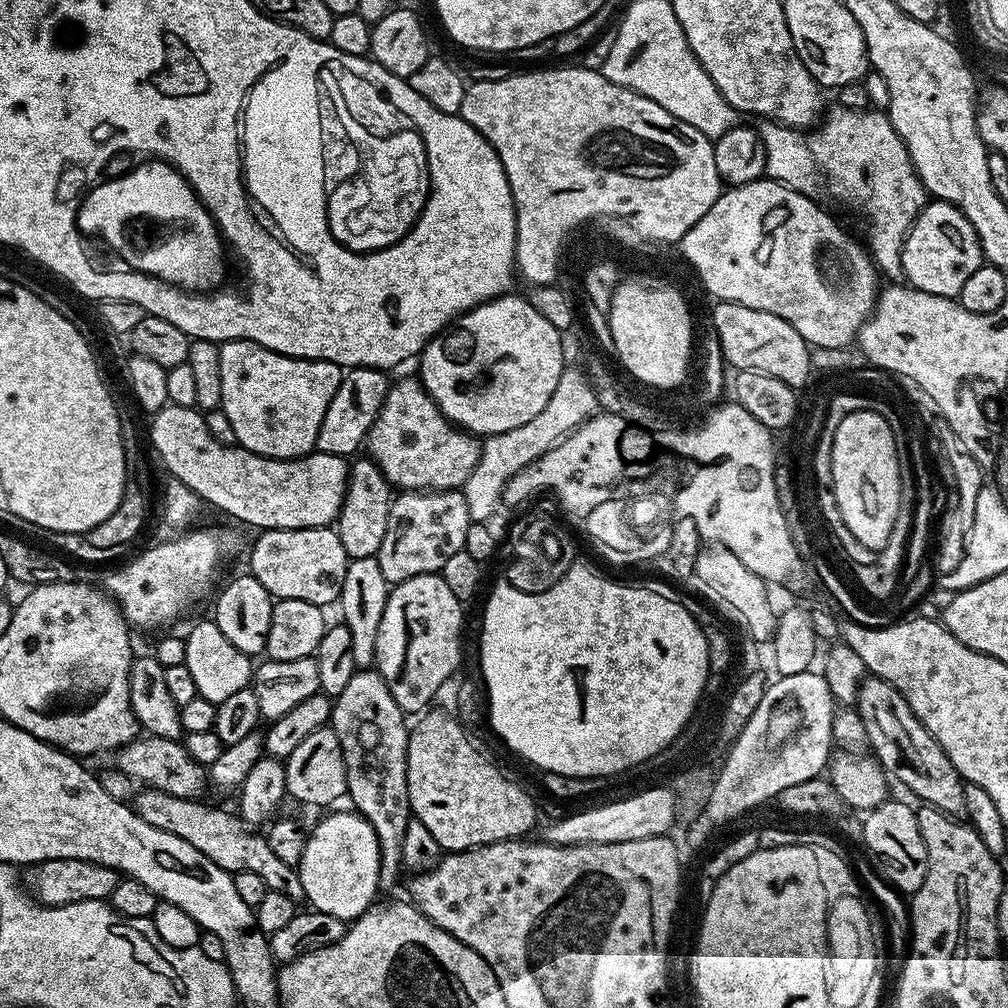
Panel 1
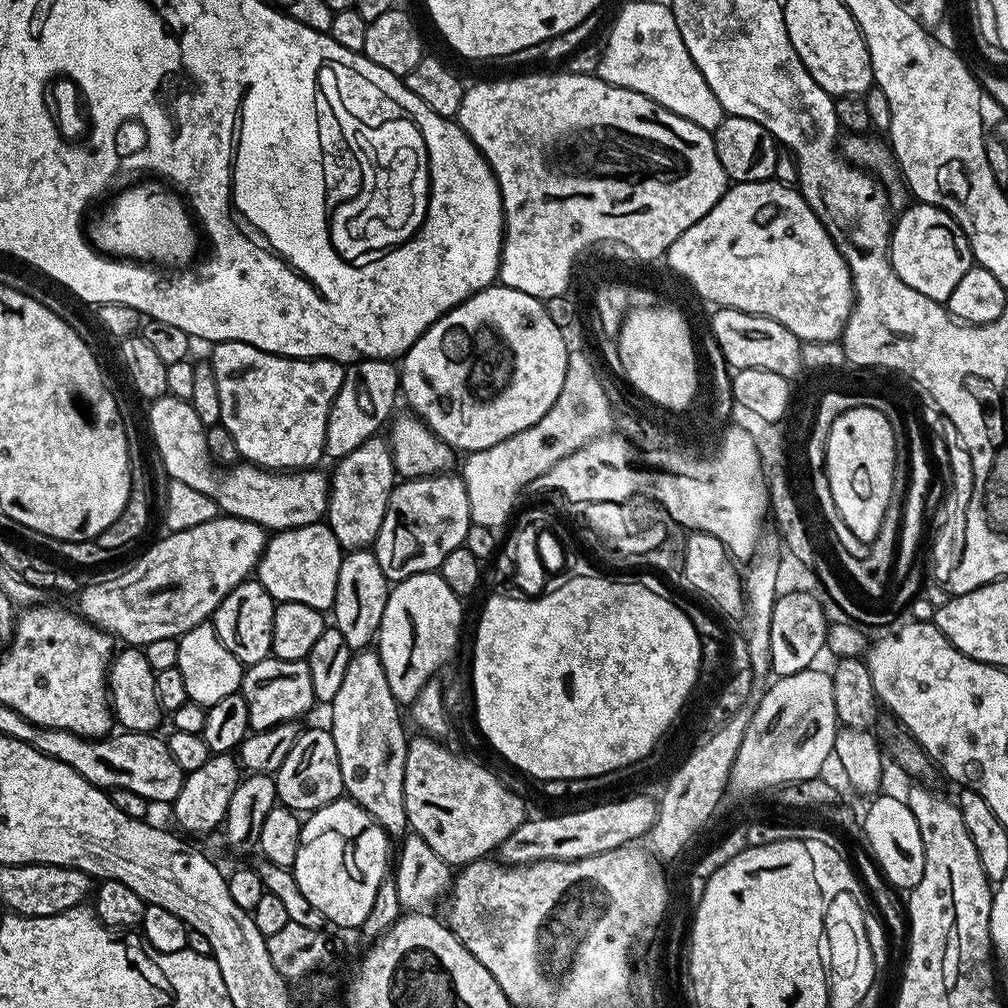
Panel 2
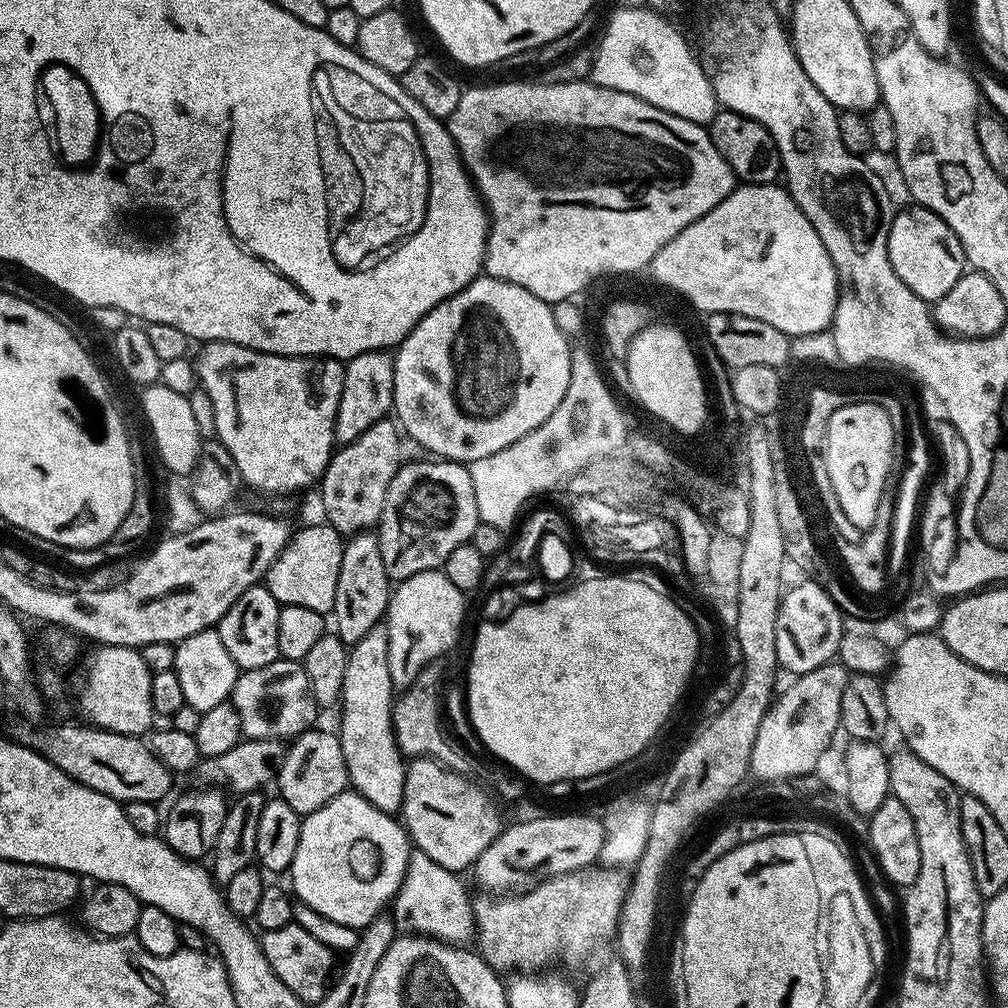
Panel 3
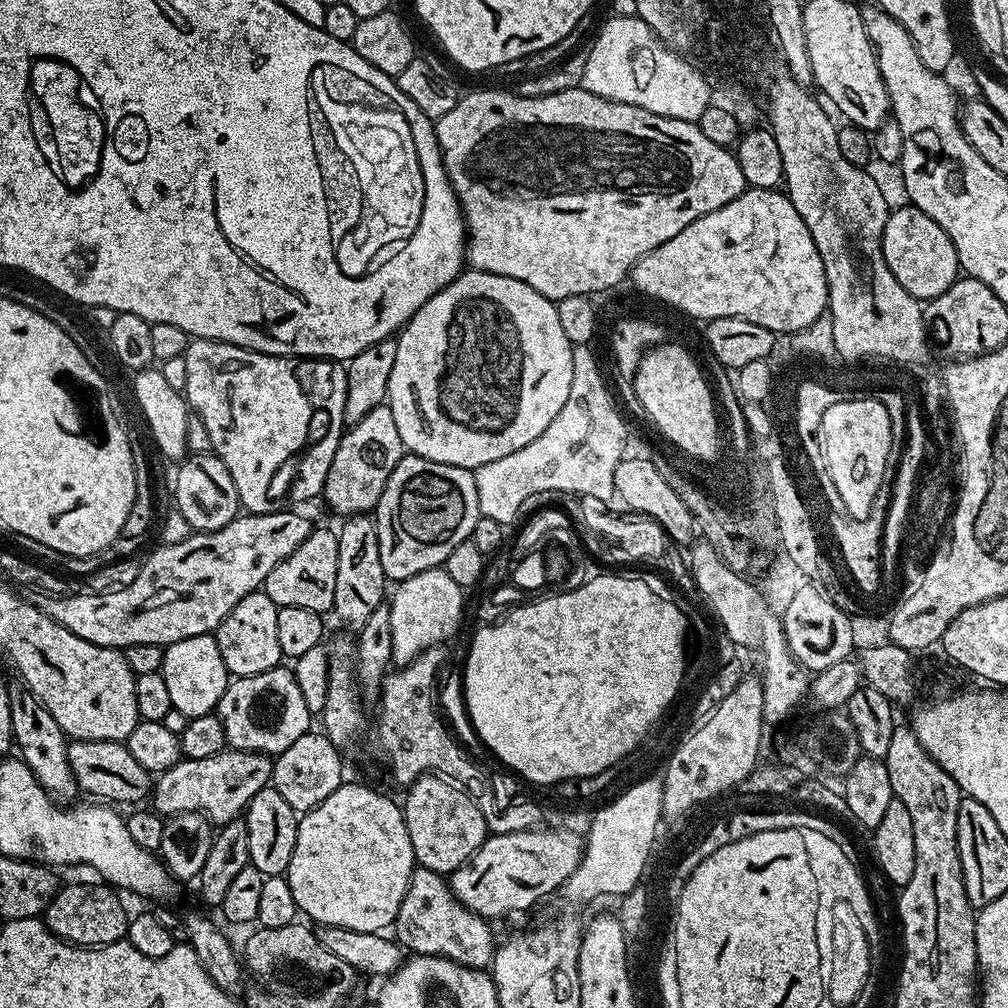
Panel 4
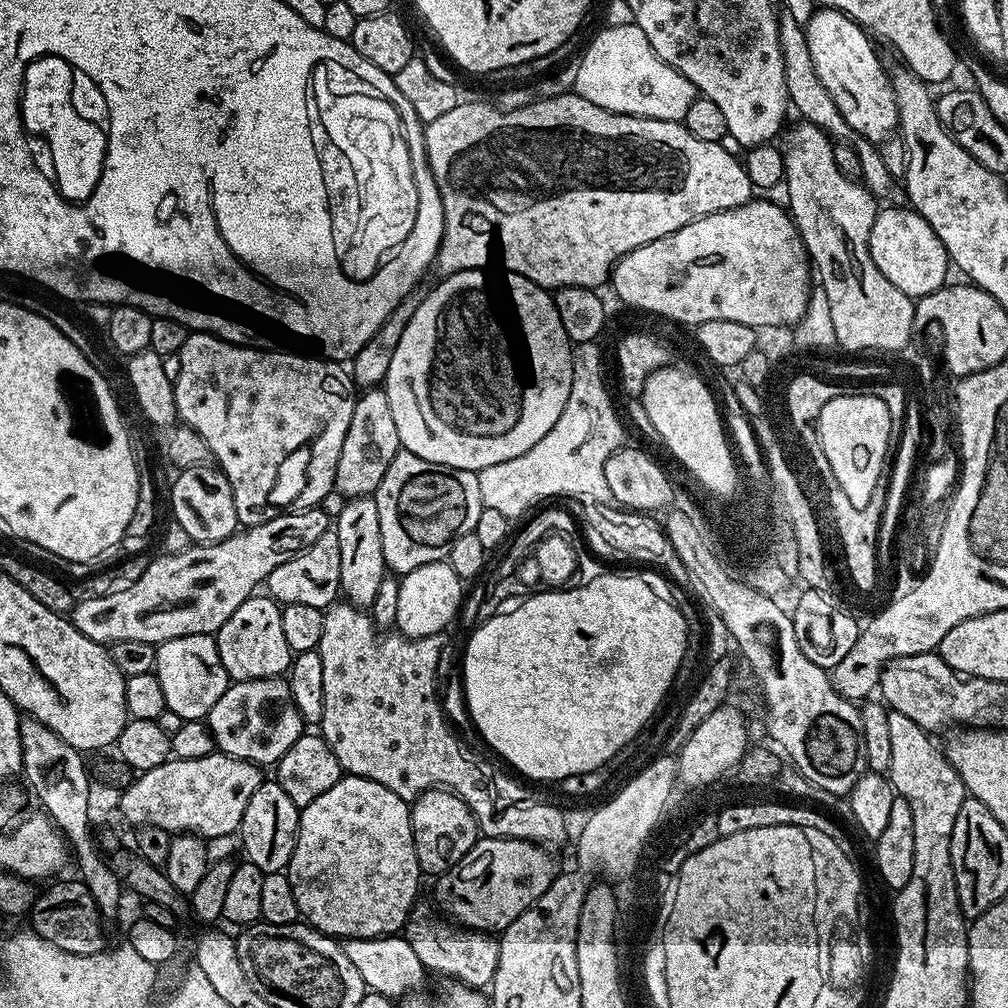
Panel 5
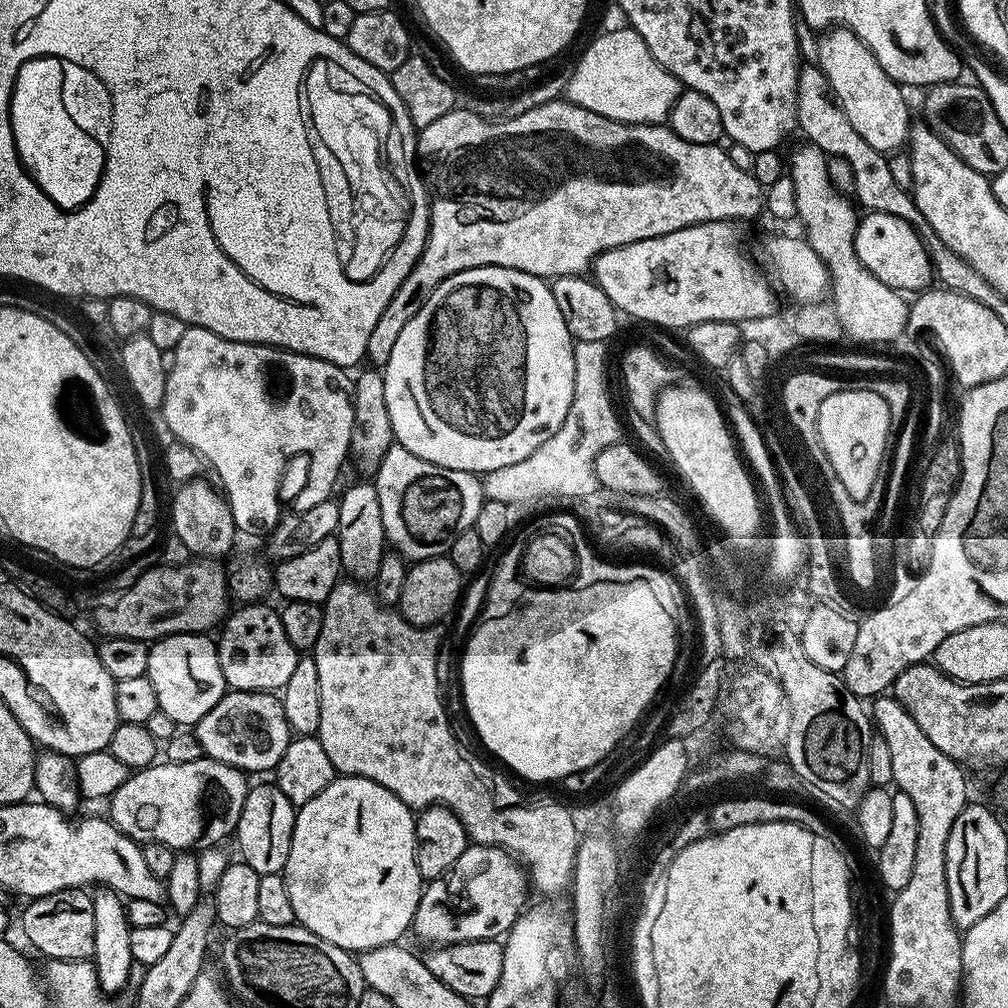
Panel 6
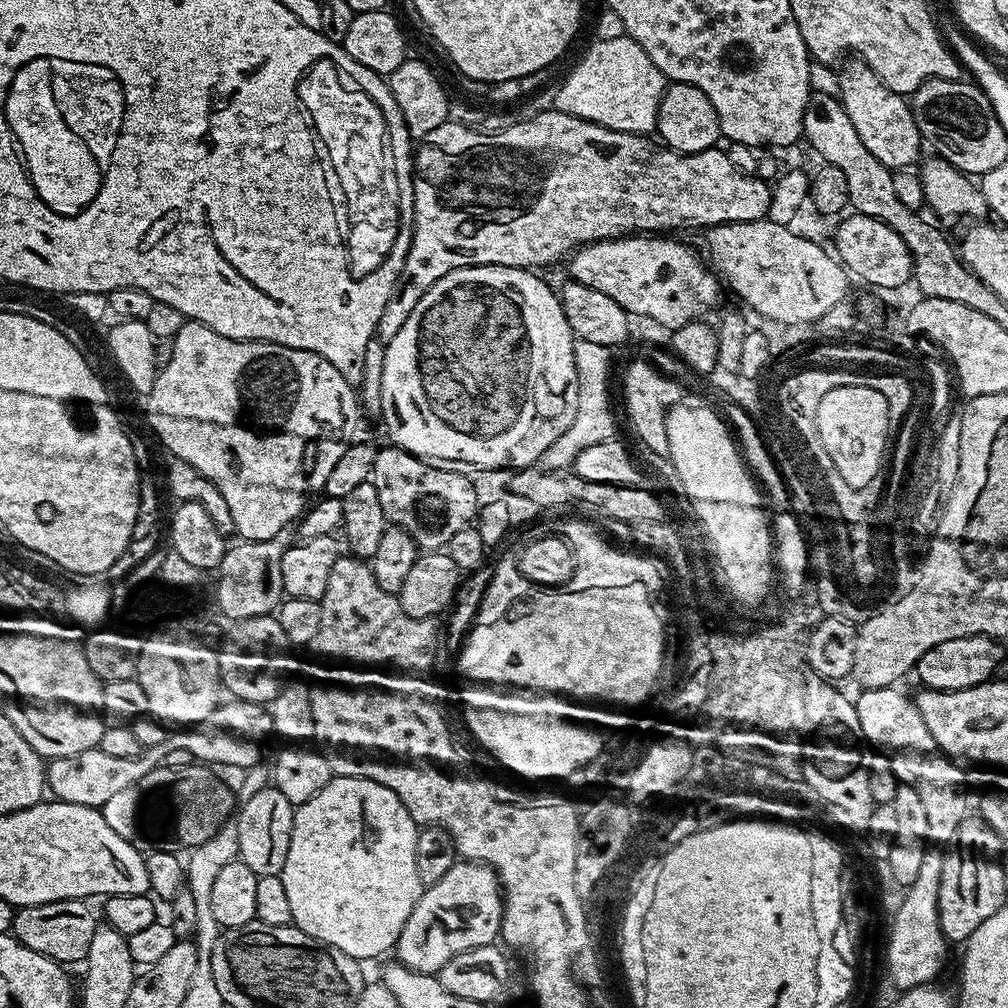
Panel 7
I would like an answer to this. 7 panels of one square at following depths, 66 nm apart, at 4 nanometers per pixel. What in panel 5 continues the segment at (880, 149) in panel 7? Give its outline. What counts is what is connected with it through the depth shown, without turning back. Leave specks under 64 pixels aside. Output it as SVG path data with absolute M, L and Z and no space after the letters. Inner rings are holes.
M817 7L809 19L806 35L814 70L818 70L822 86L830 90L830 98L838 102L842 118L846 118L855 135L877 146L883 144L897 131L900 111L892 89L892 77L872 45L873 37L845 12L822 7Z

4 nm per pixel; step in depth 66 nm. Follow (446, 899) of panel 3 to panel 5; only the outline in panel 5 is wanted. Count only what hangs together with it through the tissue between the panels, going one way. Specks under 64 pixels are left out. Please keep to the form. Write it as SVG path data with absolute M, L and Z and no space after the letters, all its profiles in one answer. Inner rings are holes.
M419 908L411 913L408 923L402 929L404 939L410 942L414 954L418 954L418 962L422 962L429 973L437 972L440 978L457 980L468 988L487 989L498 970L499 939L471 928L457 926L447 919L439 920L426 909Z

